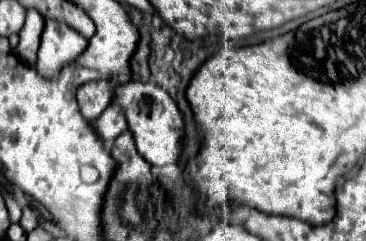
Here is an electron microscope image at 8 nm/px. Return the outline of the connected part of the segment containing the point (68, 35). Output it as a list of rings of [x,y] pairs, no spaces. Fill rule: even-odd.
[[[46,20],[46,28],[42,32],[42,44],[38,50],[36,70],[40,76],[52,80],[60,74],[64,66],[74,62],[88,48],[88,40],[76,34],[72,28]]]

